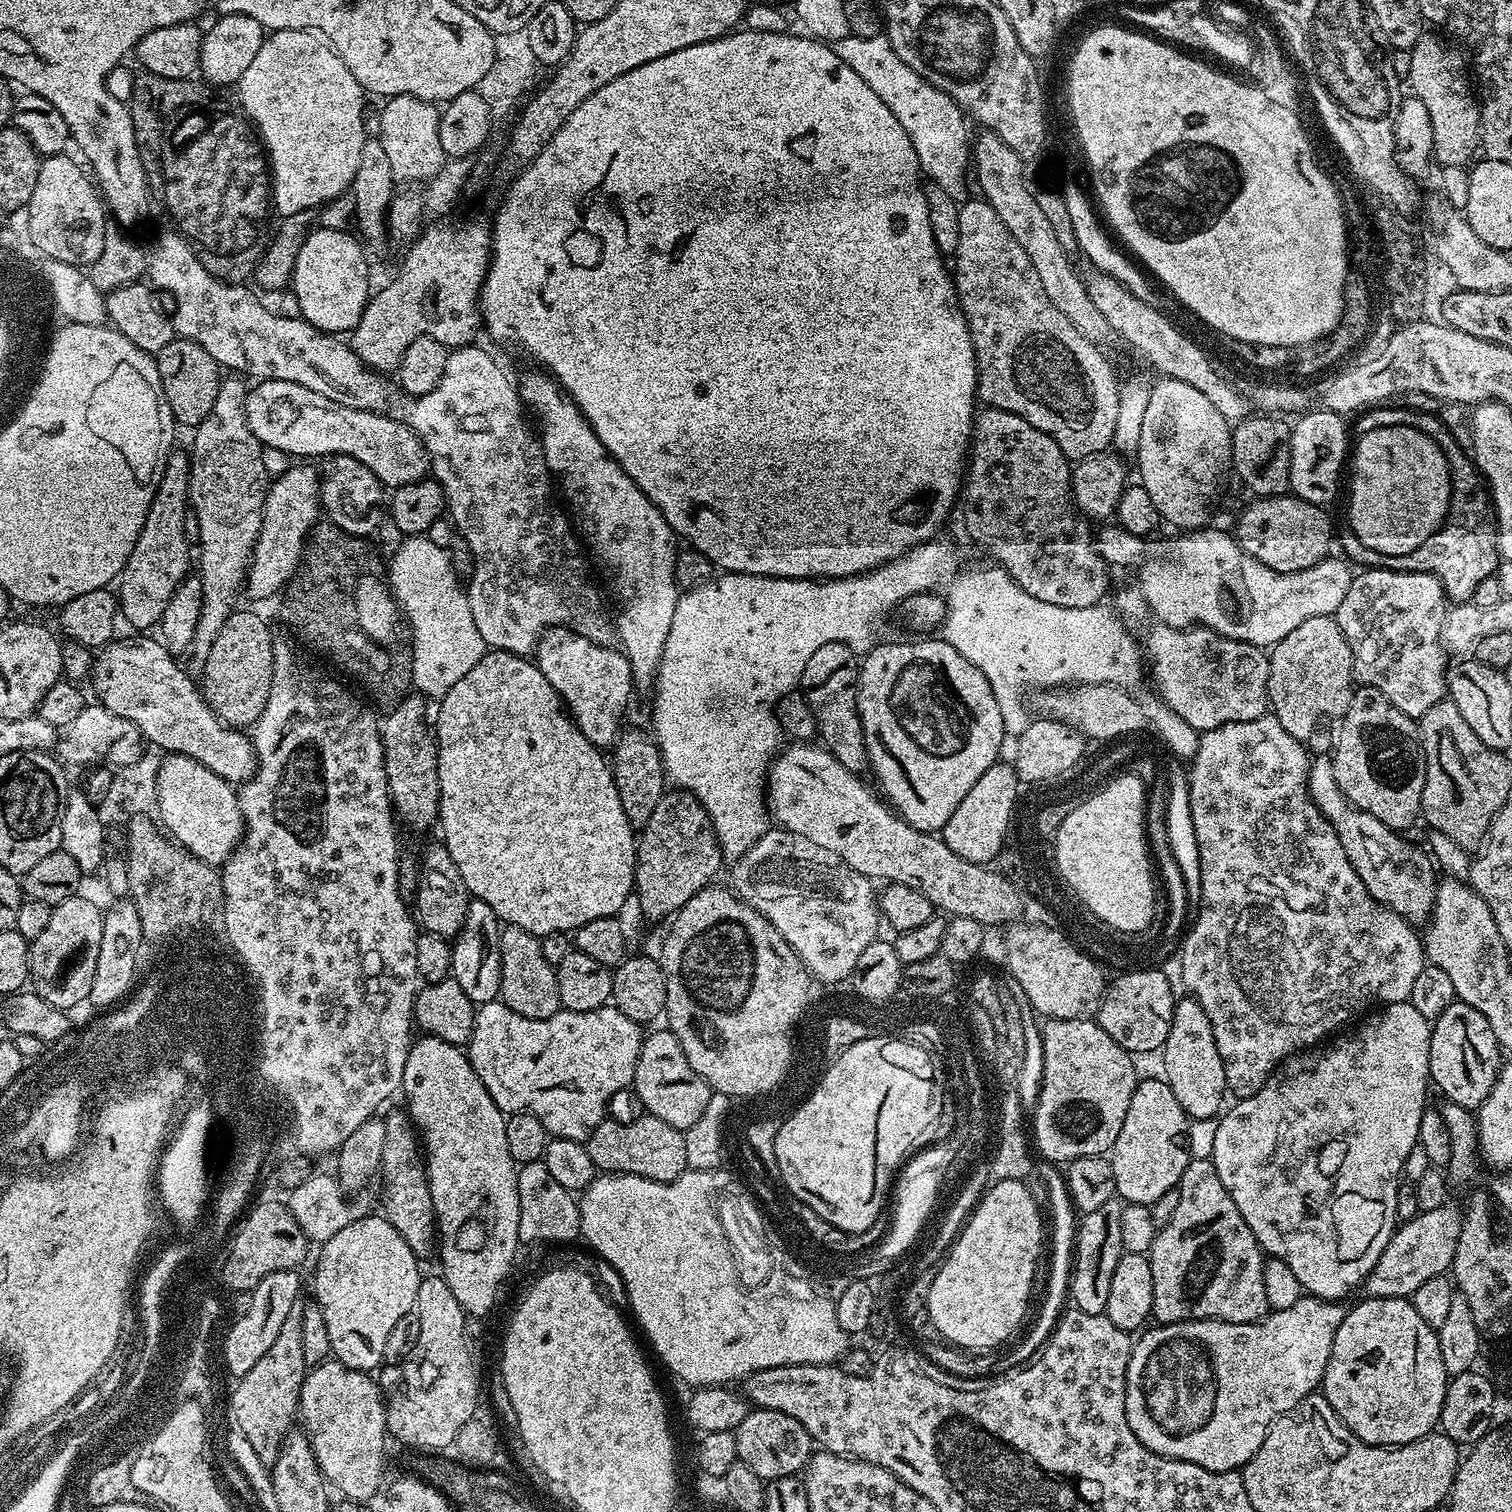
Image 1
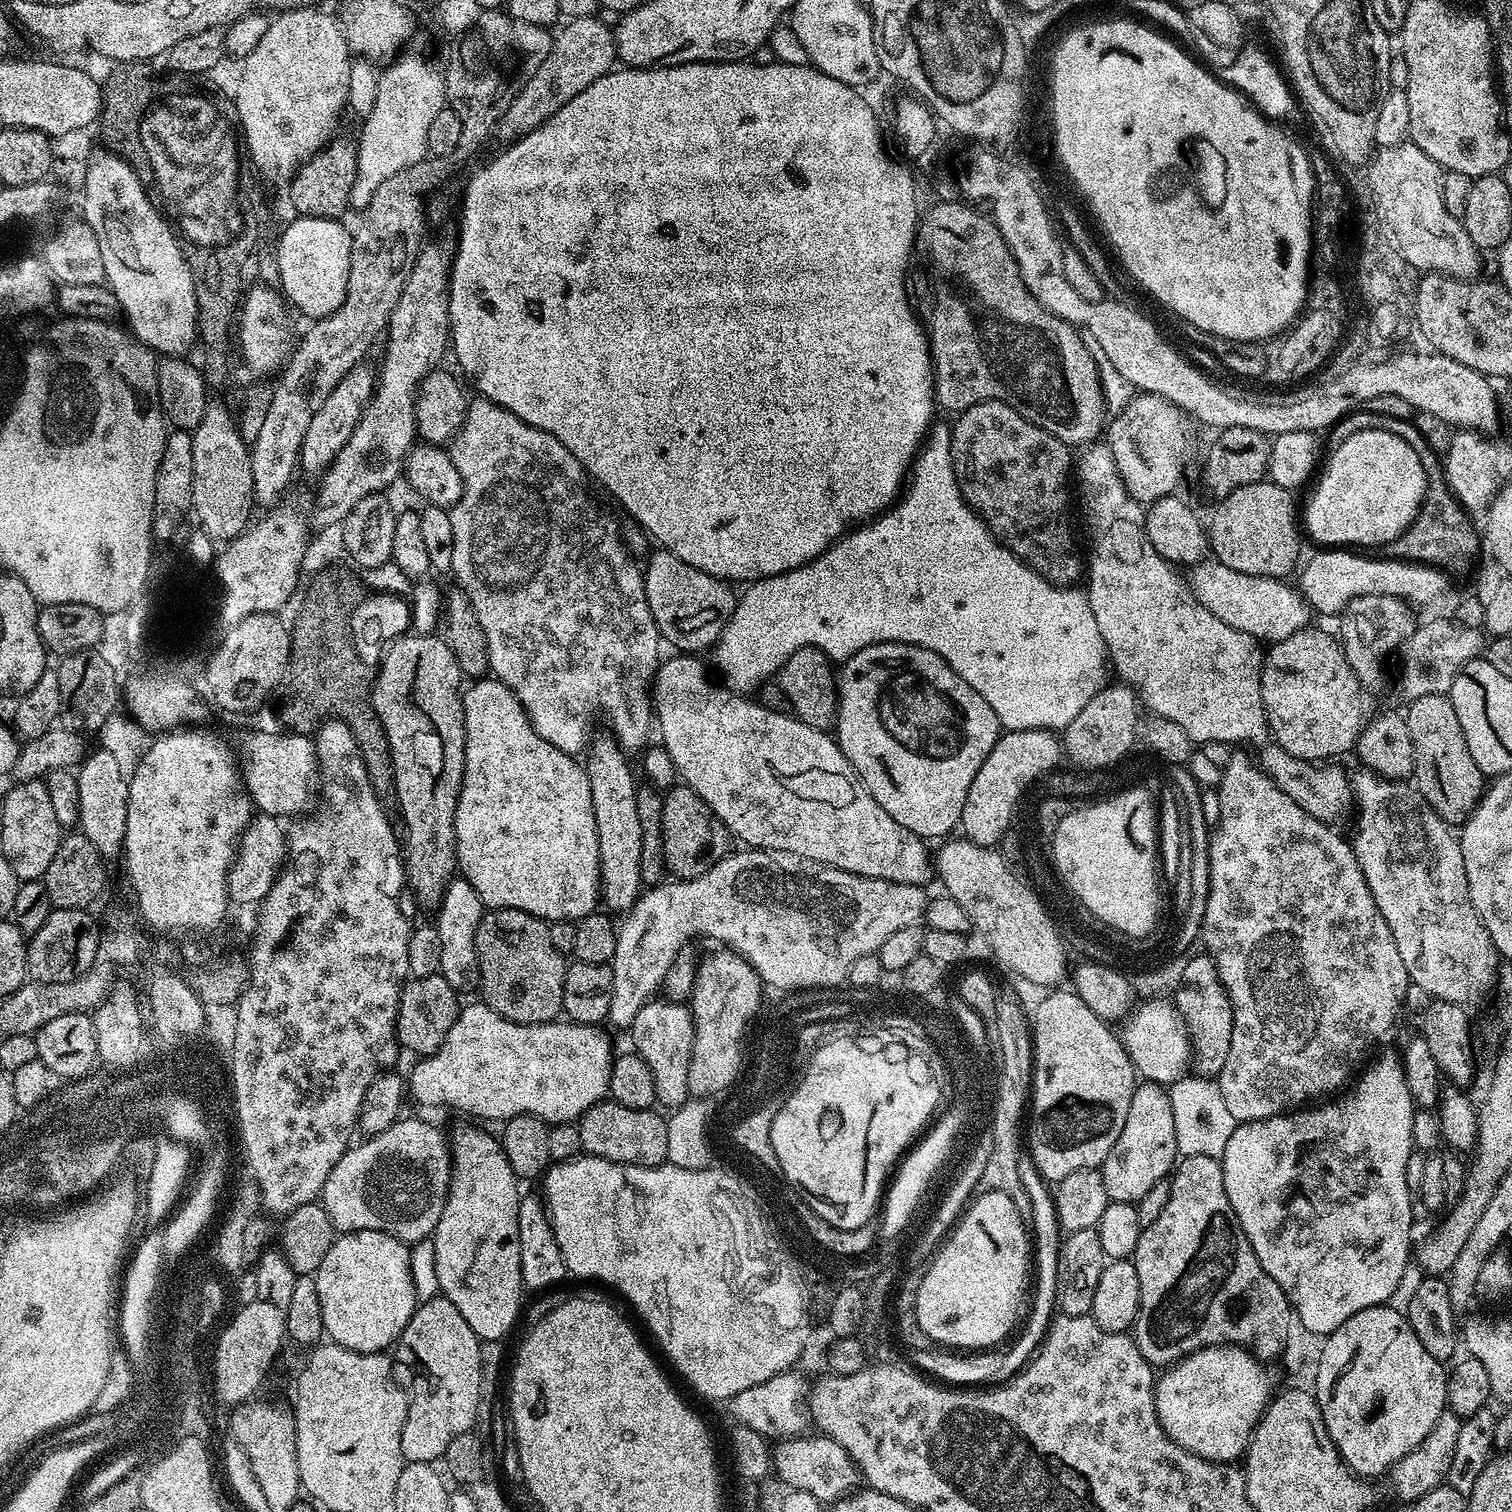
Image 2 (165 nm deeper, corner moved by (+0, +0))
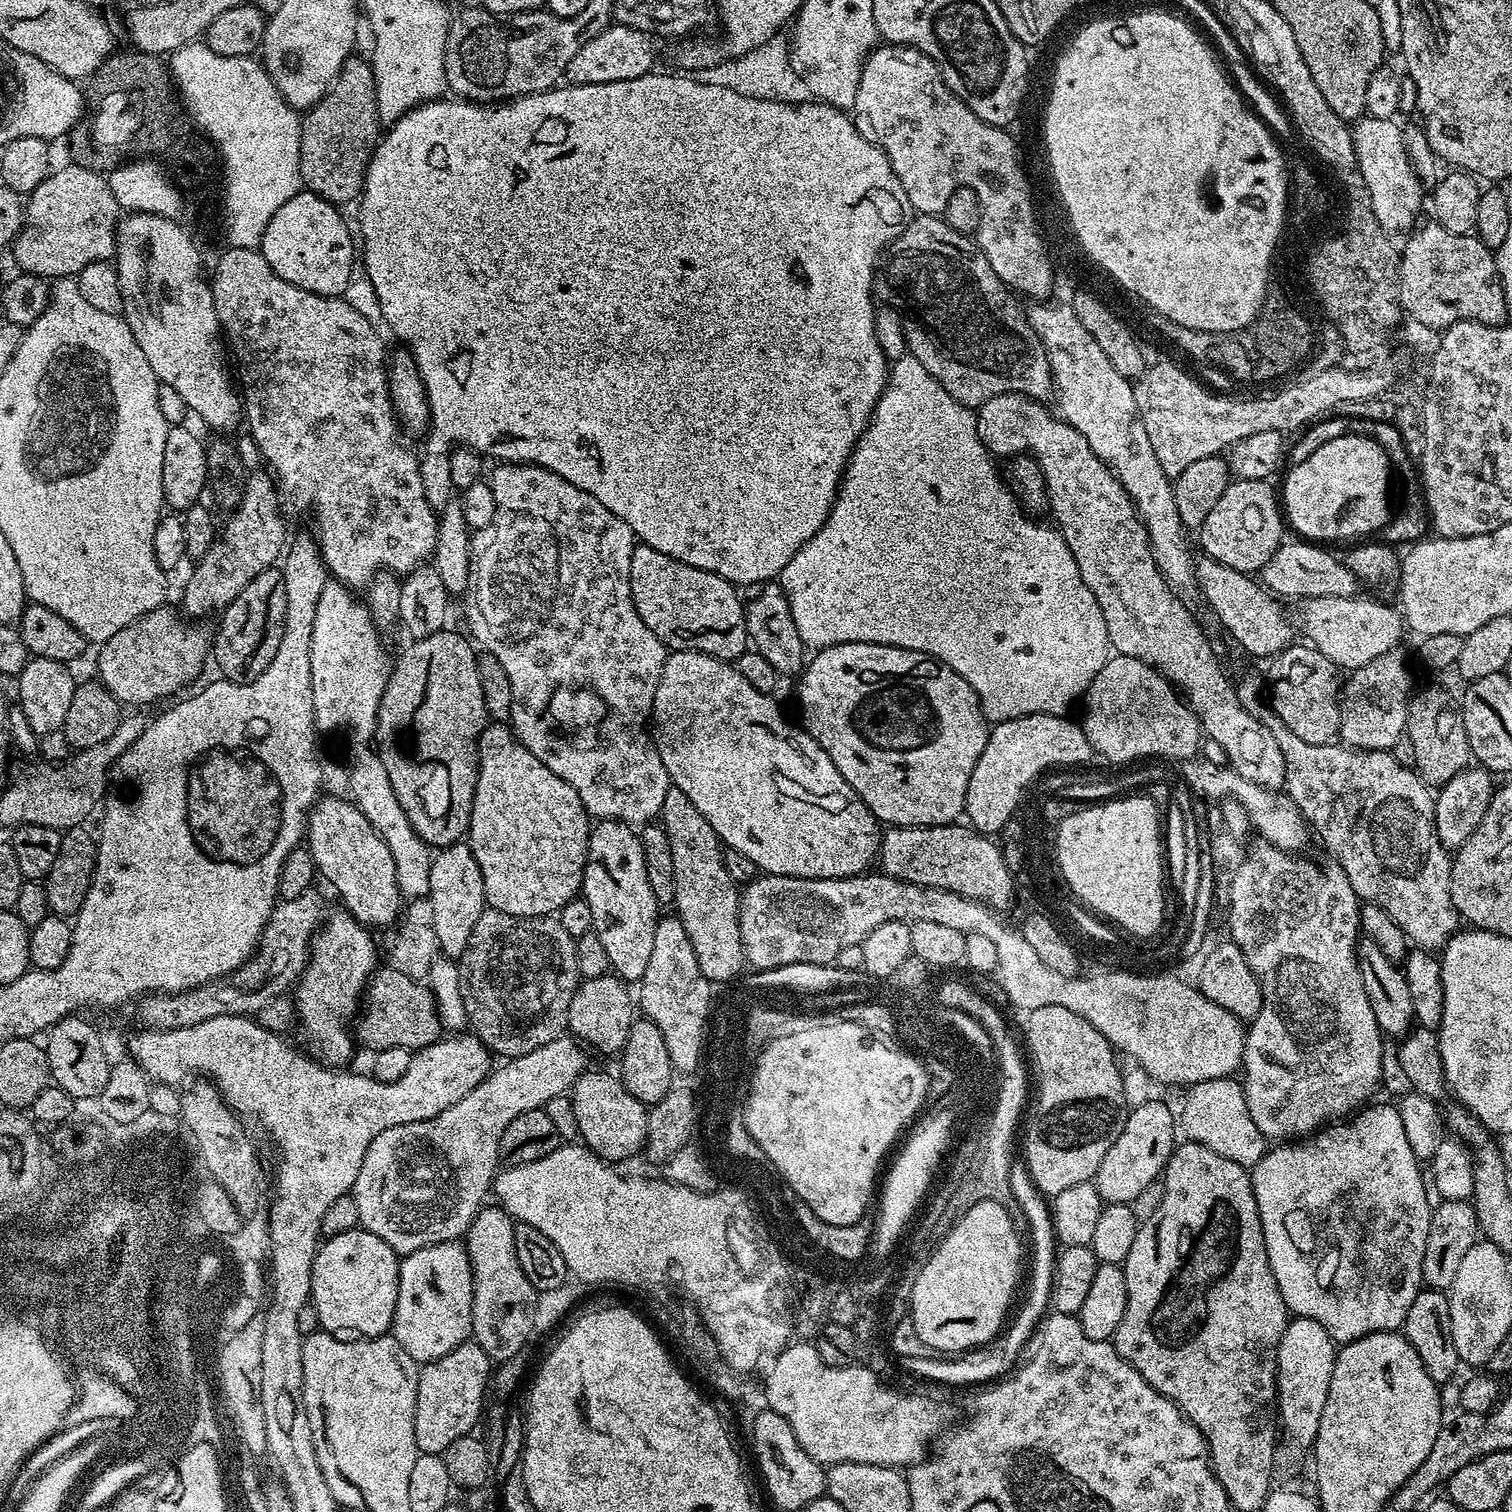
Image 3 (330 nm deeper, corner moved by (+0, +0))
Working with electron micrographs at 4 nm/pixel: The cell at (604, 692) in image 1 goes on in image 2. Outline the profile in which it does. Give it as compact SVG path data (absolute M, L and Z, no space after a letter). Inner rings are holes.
M597 735L591 741L586 767L590 782L590 798L594 822L598 826L600 851L600 890L603 903L613 913L627 913L642 895L640 863L642 862L642 822L638 822L638 781L632 777L625 749L611 735ZM592 752L592 753L591 753ZM612 908L613 909L612 909ZM616 911L616 912L615 912Z

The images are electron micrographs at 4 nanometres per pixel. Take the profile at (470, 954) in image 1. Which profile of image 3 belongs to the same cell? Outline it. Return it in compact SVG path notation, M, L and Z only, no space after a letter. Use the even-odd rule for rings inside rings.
M467 842L451 844L450 847L441 848L433 855L430 866L429 893L434 906L434 929L438 934L442 953L448 958L459 958L466 950L470 942L470 934L478 923L478 918L482 918L486 907L482 870L478 870L478 862Z

